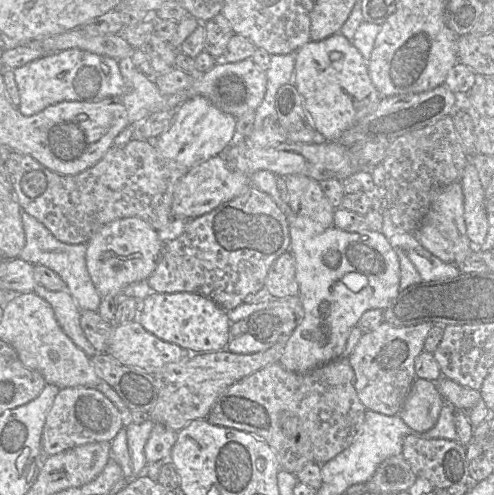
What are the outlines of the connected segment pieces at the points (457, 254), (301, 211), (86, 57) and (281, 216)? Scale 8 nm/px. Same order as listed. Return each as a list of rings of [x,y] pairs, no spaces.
[[[459,181],[449,184],[437,194],[414,234],[425,249],[445,263],[455,264],[473,248],[466,233],[464,197]]]
[[[290,175],[285,179],[290,206],[297,216],[308,217],[325,229],[334,225],[335,208],[318,181],[303,175]]]
[[[80,49],[47,53],[13,71],[20,96],[18,109],[24,116],[35,115],[62,101],[99,102],[127,92],[119,61]]]
[[[254,186],[211,212],[188,221],[183,233],[164,243],[156,267],[147,282],[152,292],[189,292],[211,299],[229,312],[244,302],[248,295],[265,286],[270,267],[283,253],[290,251],[289,223],[284,212],[265,192]]]

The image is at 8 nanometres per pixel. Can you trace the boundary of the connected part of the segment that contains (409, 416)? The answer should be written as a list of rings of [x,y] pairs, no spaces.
[[[416,377],[398,414],[407,426],[421,434],[436,424],[443,401],[437,382]]]

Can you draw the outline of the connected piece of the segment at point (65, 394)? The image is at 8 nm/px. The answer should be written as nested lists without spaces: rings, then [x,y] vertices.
[[[95,387],[62,388],[46,418],[42,433],[42,450],[52,456],[85,444],[111,443],[123,427],[117,407]]]

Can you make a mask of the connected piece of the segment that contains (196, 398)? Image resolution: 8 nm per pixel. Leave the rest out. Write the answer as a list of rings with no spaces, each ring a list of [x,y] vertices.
[[[276,342],[271,348],[254,354],[235,354],[224,349],[188,354],[178,362],[166,364],[158,372],[151,374],[158,389],[156,405],[149,413],[151,420],[178,432],[191,421],[205,419],[226,389],[268,365],[279,363],[284,348],[285,343]]]

